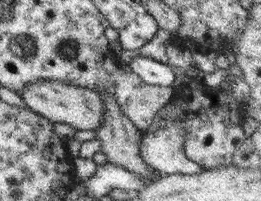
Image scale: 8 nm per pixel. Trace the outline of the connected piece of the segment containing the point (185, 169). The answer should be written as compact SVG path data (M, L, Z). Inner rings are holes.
M174 122L168 129L158 129L154 133L143 131L139 156L146 165L164 175L194 175L206 170L186 157L182 144L184 129L180 122Z

